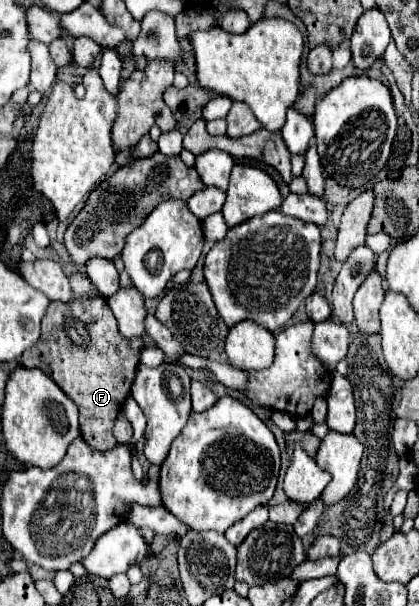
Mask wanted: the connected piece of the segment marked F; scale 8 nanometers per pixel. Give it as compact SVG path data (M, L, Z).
M102 297L72 299L68 303L52 301L44 315L40 341L22 355L22 365L44 369L76 403L82 439L96 451L110 451L118 445L112 427L130 395L140 349L142 339L120 337L116 317Z

